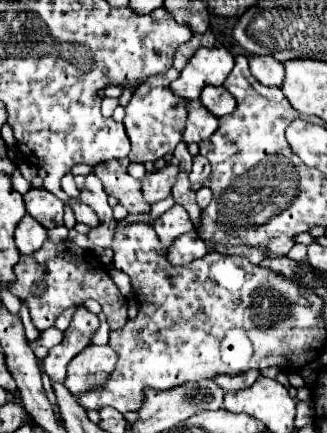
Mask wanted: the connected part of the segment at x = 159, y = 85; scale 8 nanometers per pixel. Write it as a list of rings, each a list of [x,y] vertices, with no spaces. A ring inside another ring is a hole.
[[[171,67],[169,71],[147,79],[141,87],[137,87],[135,95],[127,103],[127,107],[125,107],[127,115],[125,115],[123,123],[125,123],[125,129],[127,129],[127,137],[131,141],[129,159],[133,163],[157,161],[159,157],[173,153],[175,145],[181,141],[183,127],[185,127],[185,121],[187,121],[187,105],[185,105],[187,101],[173,95],[173,91],[169,87],[171,81],[175,81],[177,77],[179,77],[179,71],[175,67]]]

